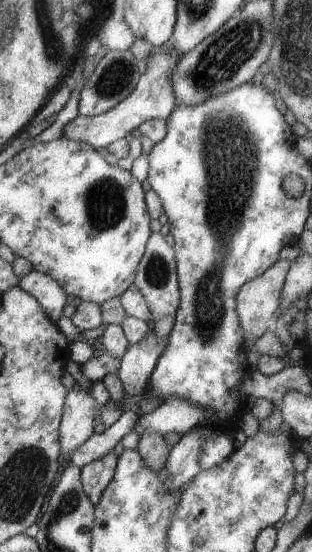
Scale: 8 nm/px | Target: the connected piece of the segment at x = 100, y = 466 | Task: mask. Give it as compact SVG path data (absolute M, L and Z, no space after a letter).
M112 450L102 458L89 462L81 468L81 483L88 500L94 507L108 483L113 479L118 459L119 457Z

